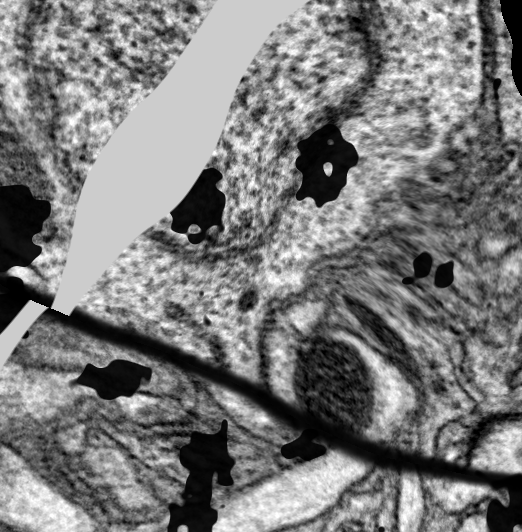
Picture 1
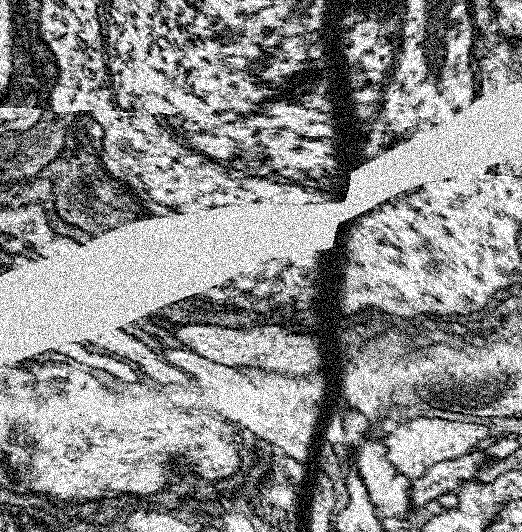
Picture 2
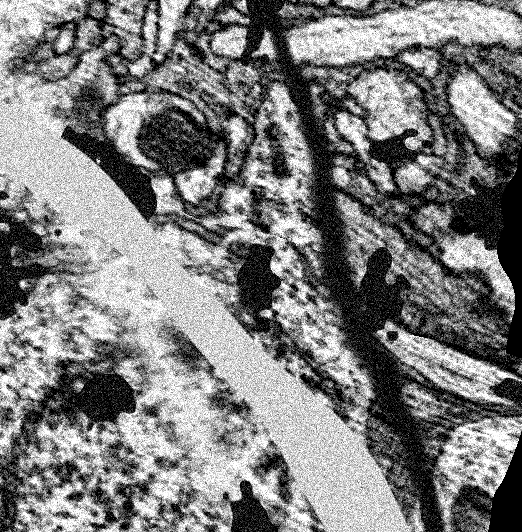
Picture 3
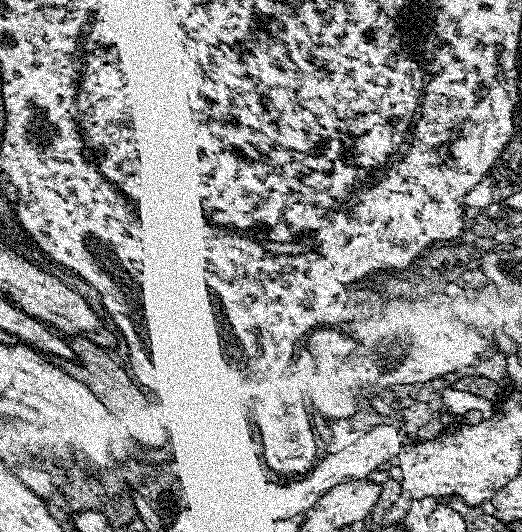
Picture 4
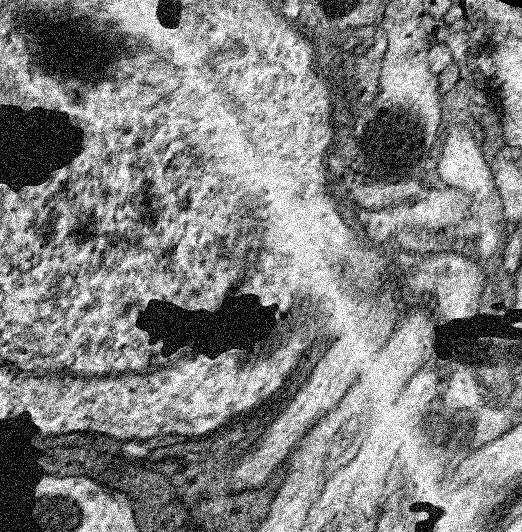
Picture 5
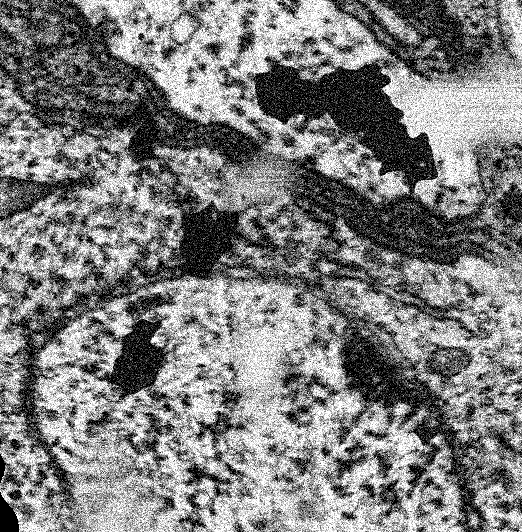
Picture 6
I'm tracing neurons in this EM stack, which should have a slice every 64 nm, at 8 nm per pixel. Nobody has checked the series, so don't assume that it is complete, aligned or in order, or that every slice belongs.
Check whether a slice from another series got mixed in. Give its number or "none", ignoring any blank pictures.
6

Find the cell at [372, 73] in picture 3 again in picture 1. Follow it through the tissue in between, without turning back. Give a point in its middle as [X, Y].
[120, 475]

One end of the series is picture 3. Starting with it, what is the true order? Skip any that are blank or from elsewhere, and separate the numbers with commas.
3, 1, 4, 5, 2

